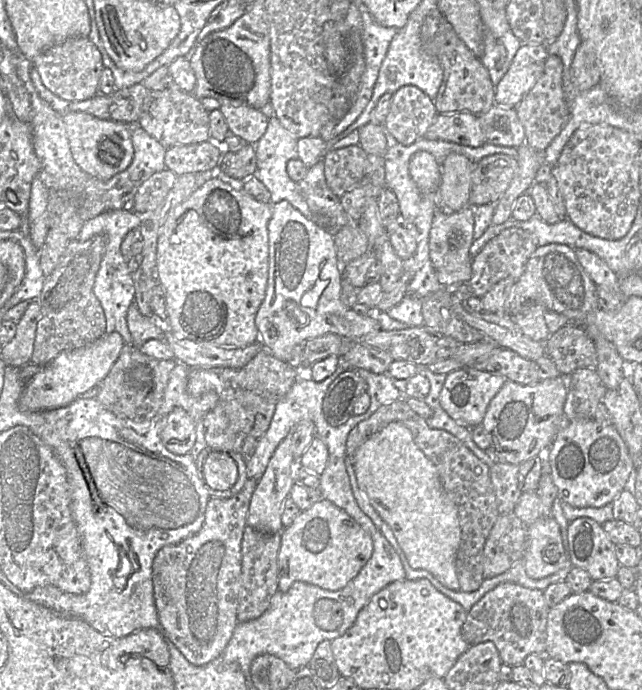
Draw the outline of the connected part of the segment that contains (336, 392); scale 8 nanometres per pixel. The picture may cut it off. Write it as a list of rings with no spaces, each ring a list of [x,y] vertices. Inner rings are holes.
[[[347,369],[328,388],[323,400],[323,414],[332,427],[343,425],[352,415],[358,398],[367,392],[367,383],[357,369]]]

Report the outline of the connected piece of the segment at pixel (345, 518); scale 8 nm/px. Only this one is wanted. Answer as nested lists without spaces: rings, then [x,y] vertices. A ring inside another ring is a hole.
[[[321,499],[310,509],[301,511],[291,526],[281,532],[278,554],[278,590],[287,592],[294,582],[305,582],[329,591],[341,590],[352,581],[369,561],[374,544],[371,535],[344,510]]]

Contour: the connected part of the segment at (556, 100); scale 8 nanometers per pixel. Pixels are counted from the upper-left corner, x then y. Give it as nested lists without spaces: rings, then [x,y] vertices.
[[[547,56],[541,76],[514,110],[524,129],[524,144],[543,152],[569,119],[569,107],[563,90],[563,64],[558,56]]]

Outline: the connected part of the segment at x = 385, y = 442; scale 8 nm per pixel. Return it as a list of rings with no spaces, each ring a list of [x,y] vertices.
[[[401,422],[389,423],[378,433],[371,436],[355,451],[355,454],[353,456],[353,466],[359,489],[367,495],[367,498],[372,507],[391,528],[401,549],[405,553],[410,566],[413,569],[426,570],[430,572],[445,587],[453,591],[460,591],[460,583],[456,567],[456,558],[460,547],[462,530],[460,526],[458,509],[455,503],[451,500],[451,498],[445,491],[437,468],[432,463],[432,461],[426,457],[423,451],[416,445],[411,431]]]

